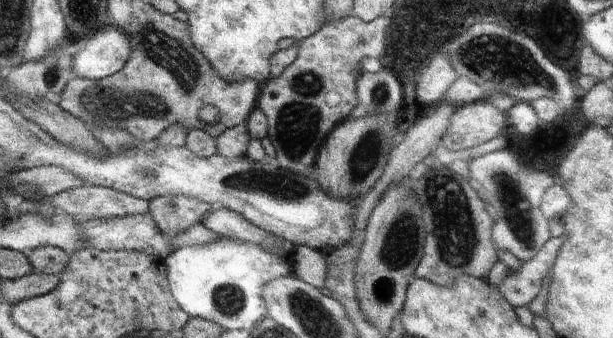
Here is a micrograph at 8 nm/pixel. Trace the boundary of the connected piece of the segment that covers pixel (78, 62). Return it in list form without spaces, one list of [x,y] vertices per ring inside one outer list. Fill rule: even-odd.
[[[104,25],[94,35],[80,43],[73,60],[73,72],[89,80],[102,79],[119,72],[129,56],[129,36],[112,25]]]

